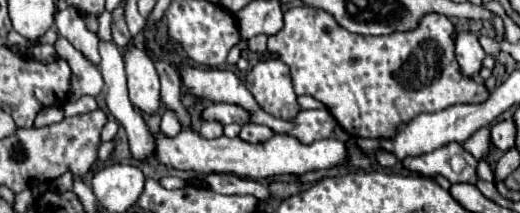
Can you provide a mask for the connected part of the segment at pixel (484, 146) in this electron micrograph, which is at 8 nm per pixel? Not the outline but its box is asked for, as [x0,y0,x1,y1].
[461,128,491,160]

